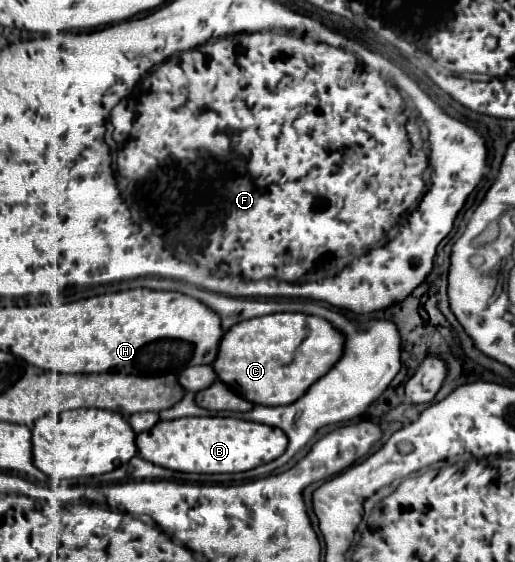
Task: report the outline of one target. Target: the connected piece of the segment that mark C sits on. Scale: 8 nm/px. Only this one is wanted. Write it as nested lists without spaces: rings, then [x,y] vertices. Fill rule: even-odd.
[[[268,314],[244,320],[224,332],[214,372],[232,392],[262,406],[296,402],[342,356],[344,336],[330,322],[308,314]]]

